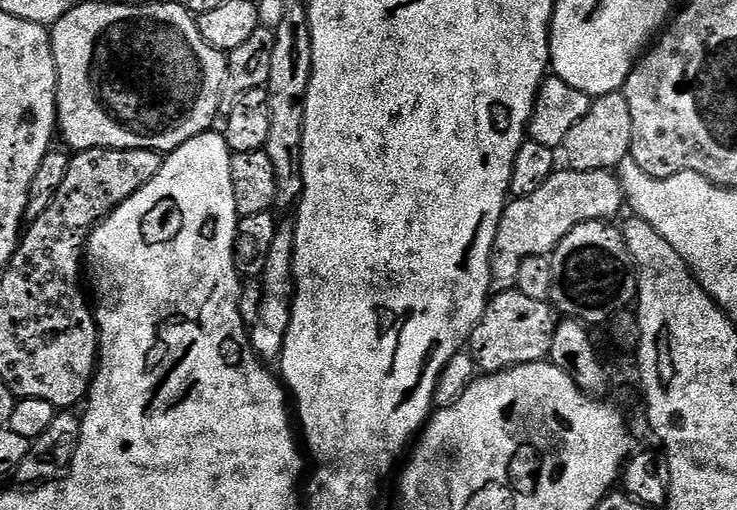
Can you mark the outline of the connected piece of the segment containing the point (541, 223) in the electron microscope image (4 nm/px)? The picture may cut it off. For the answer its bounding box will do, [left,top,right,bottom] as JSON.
[492,170,625,292]

